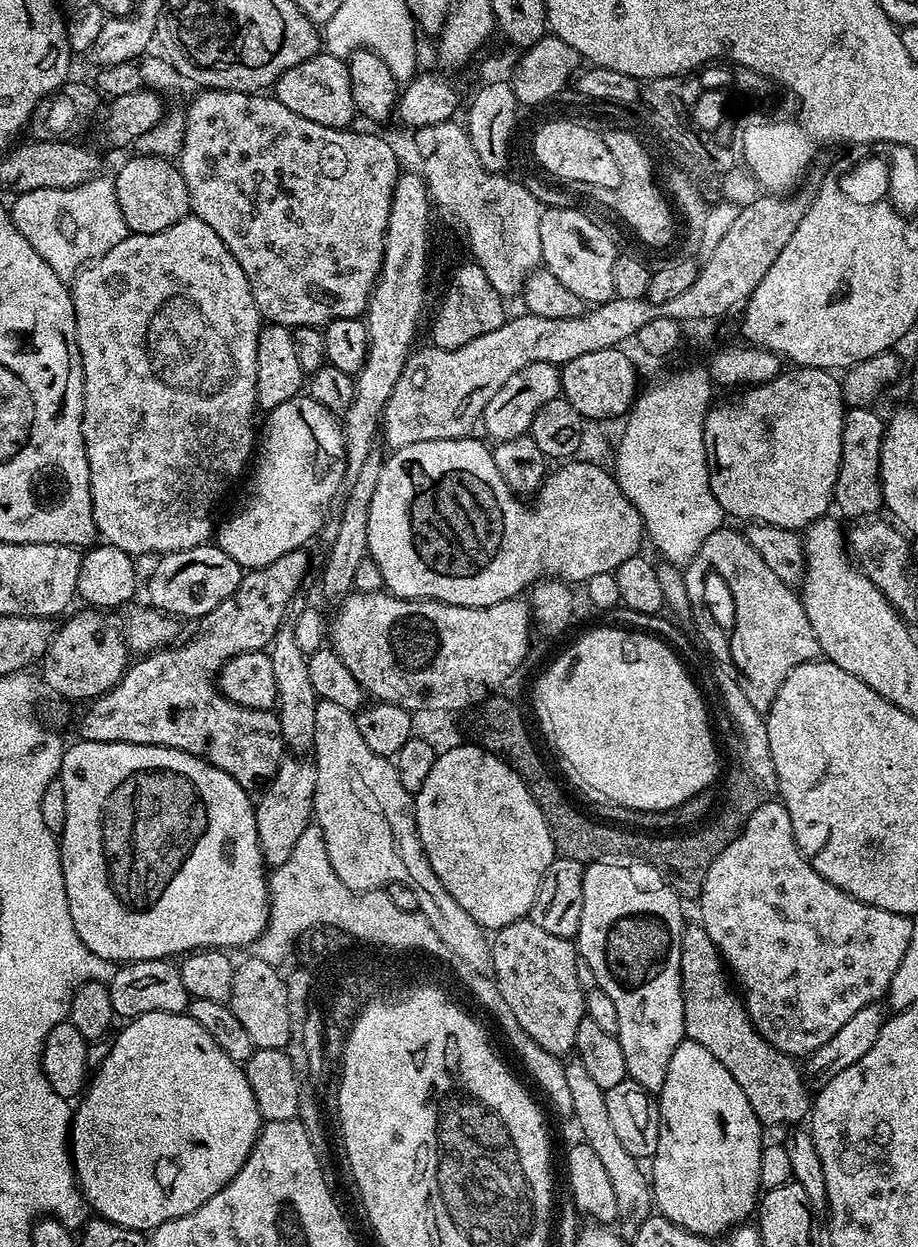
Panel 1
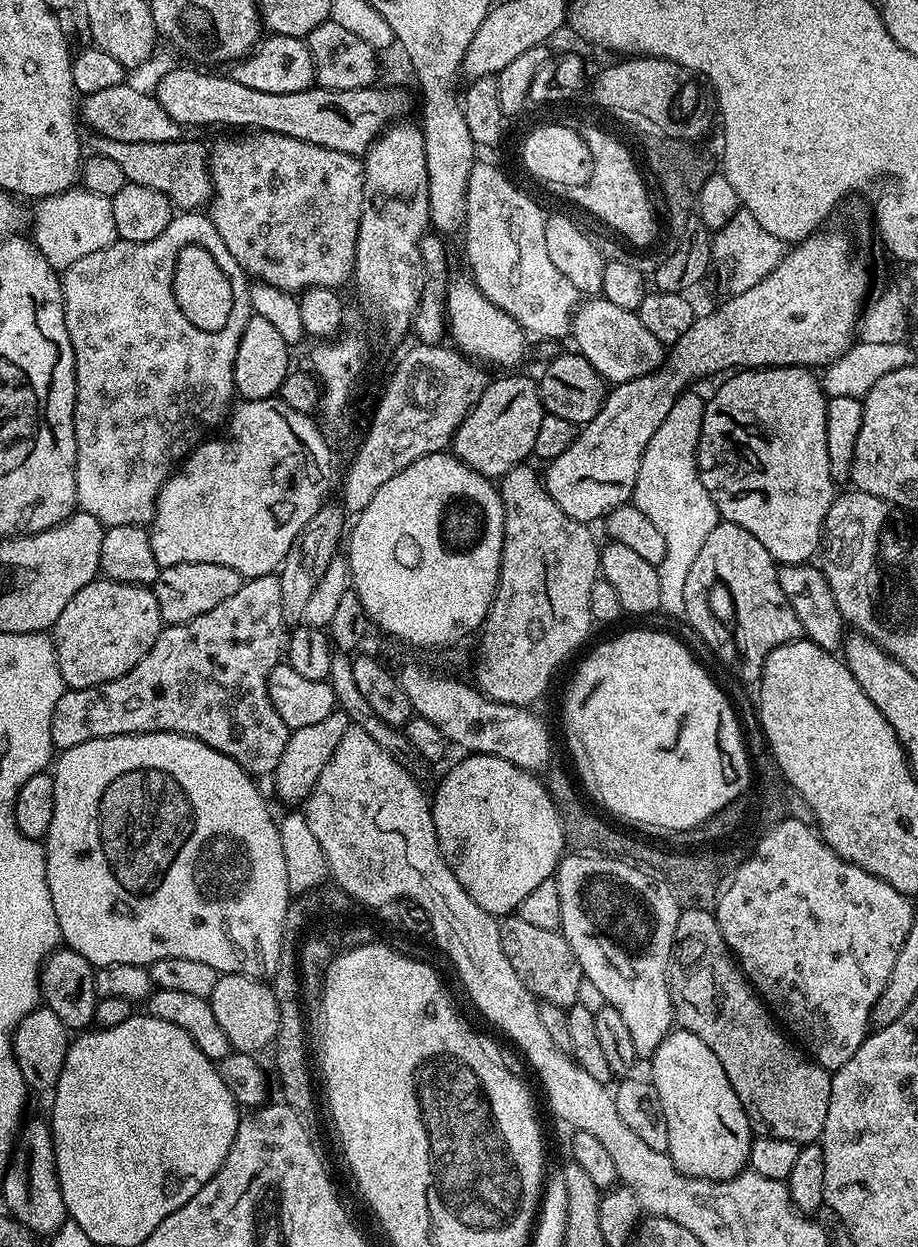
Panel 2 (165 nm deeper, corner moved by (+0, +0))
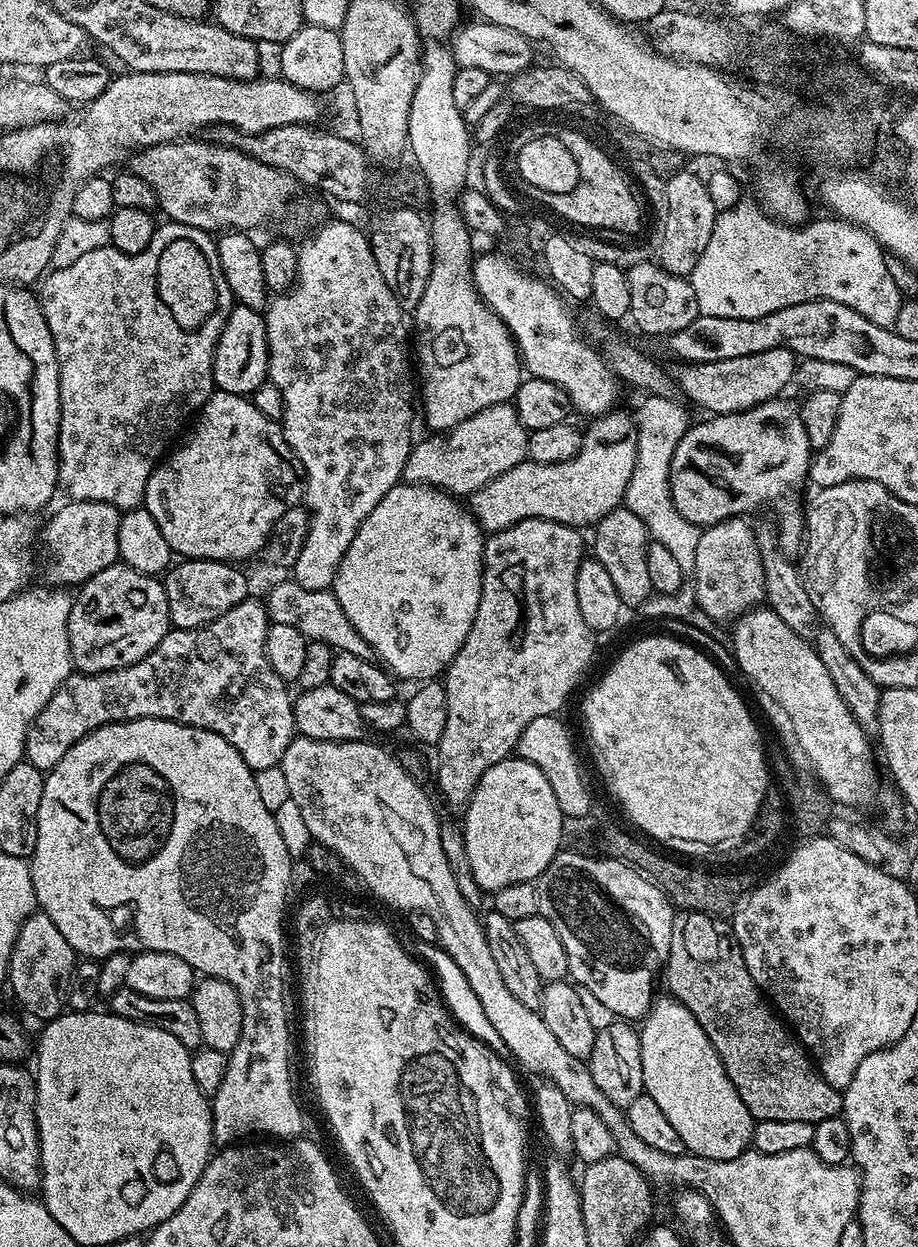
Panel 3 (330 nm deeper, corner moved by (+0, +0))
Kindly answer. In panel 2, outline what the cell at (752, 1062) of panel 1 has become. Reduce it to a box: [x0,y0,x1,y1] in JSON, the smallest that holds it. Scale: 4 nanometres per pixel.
[668,908,832,1146]

